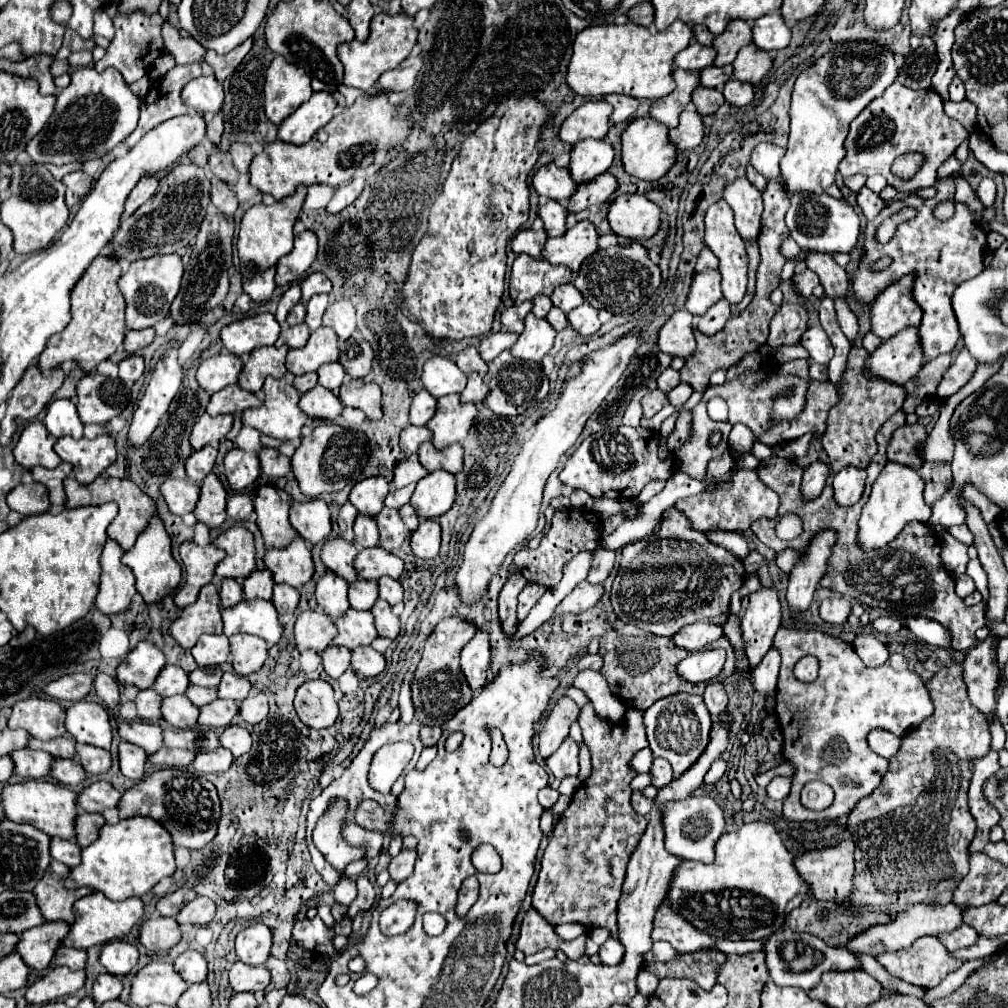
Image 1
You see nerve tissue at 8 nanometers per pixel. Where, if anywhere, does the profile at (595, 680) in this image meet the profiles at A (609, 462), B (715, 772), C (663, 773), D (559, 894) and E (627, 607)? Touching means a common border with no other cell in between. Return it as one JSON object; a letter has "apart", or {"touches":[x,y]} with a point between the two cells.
{"A":"apart","B":"apart","C":"apart","D":{"touches":[604,718]},"E":"apart"}

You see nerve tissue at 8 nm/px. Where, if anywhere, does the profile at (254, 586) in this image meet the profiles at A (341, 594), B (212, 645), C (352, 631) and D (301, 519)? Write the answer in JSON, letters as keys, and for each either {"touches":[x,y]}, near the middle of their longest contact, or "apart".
{"A":"apart","B":"apart","C":"apart","D":"apart"}

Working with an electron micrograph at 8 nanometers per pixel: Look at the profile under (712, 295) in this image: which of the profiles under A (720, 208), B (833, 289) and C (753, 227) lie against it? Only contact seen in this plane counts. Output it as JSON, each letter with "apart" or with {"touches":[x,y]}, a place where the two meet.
{"A":{"touches":[720,281]},"B":"apart","C":"apart"}

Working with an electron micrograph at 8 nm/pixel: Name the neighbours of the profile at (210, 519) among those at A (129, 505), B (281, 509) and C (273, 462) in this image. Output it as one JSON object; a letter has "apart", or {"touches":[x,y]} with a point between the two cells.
{"A":"apart","B":"apart","C":"apart"}

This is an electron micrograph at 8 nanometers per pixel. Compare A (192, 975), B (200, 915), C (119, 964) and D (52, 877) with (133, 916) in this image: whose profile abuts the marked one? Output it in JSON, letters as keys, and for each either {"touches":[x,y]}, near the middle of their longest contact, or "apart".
{"A":"apart","B":"apart","C":{"touches":[109,941]},"D":{"touches":[73,905]}}

